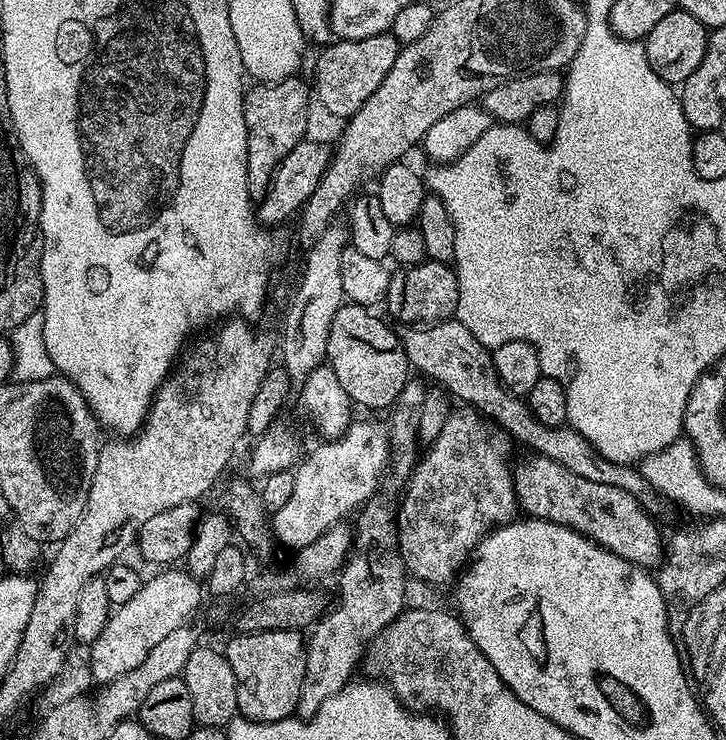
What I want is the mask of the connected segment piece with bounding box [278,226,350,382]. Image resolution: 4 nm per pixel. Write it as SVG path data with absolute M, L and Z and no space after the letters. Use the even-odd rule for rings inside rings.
M343 227L326 229L311 245L304 260L304 277L292 296L292 305L284 316L284 337L278 340L278 356L282 366L293 381L303 381L310 370L325 363L328 351L326 342L330 338L330 322L334 314L346 302L342 290L342 250L348 246L350 236Z

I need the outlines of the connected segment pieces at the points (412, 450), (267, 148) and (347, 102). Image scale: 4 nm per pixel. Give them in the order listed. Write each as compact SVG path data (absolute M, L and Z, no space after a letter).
M410 382L402 390L390 409L392 417L386 420L388 429L388 462L389 469L382 481L383 494L371 496L355 513L354 544L357 549L364 548L368 560L347 561L346 567L339 573L340 597L334 600L334 607L325 612L316 621L306 640L306 674L302 678L302 690L298 694L295 715L307 718L314 715L318 706L326 698L334 698L353 679L352 671L356 663L361 663L366 649L374 637L383 630L401 612L404 604L404 560L400 557L400 543L396 533L397 497L403 493L412 470L418 459L418 415L424 401L425 385Z
M280 78L275 82L256 82L244 93L244 117L246 118L246 182L248 193L253 201L259 202L268 193L270 182L286 154L294 150L308 132L308 100L310 104L310 88L296 78Z
M391 31L374 34L361 40L337 39L319 49L320 57L316 60L316 88L314 84L314 100L321 104L332 116L347 118L357 112L382 86L382 78L394 66L394 58L398 58L401 45L392 37Z

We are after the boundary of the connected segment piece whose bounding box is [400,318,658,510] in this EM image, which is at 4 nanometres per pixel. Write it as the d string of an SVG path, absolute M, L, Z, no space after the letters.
M458 319L441 320L439 324L427 326L408 326L400 332L400 341L409 365L416 368L432 382L447 390L461 405L476 409L482 416L489 418L508 433L517 445L525 444L533 453L550 458L554 462L562 462L566 470L574 470L582 478L590 482L606 482L610 486L618 486L636 497L645 508L655 509L658 493L648 484L640 470L631 464L615 464L604 456L599 456L591 442L582 438L571 426L551 428L534 418L527 403L519 396L513 396L494 370L494 362L489 349L484 348L462 326Z

